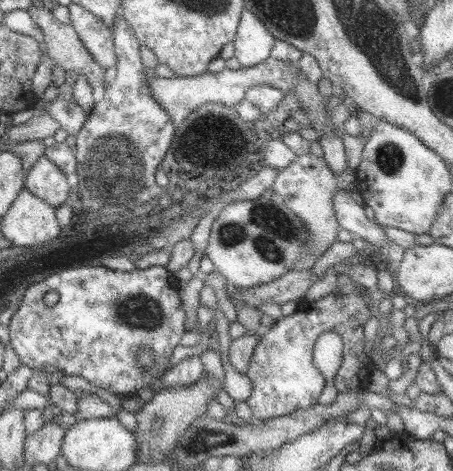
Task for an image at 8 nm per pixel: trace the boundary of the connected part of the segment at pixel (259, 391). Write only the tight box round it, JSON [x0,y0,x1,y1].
[244,274,371,422]

